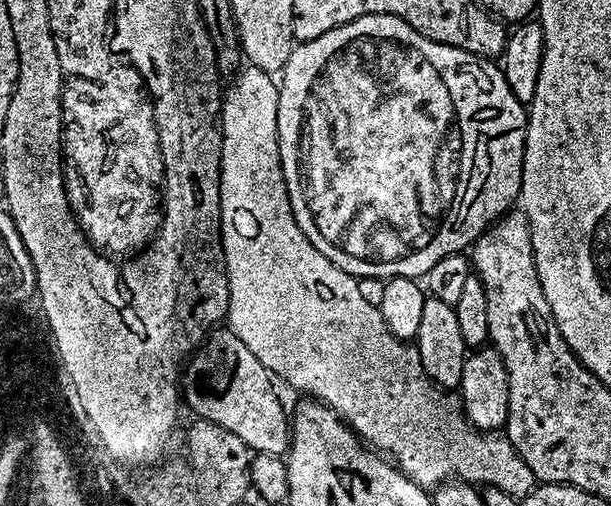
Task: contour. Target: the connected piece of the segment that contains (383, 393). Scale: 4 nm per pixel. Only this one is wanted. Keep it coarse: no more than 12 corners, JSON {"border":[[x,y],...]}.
{"border":[[278,82],[221,95],[226,326],[418,487],[451,403],[301,233]]}

